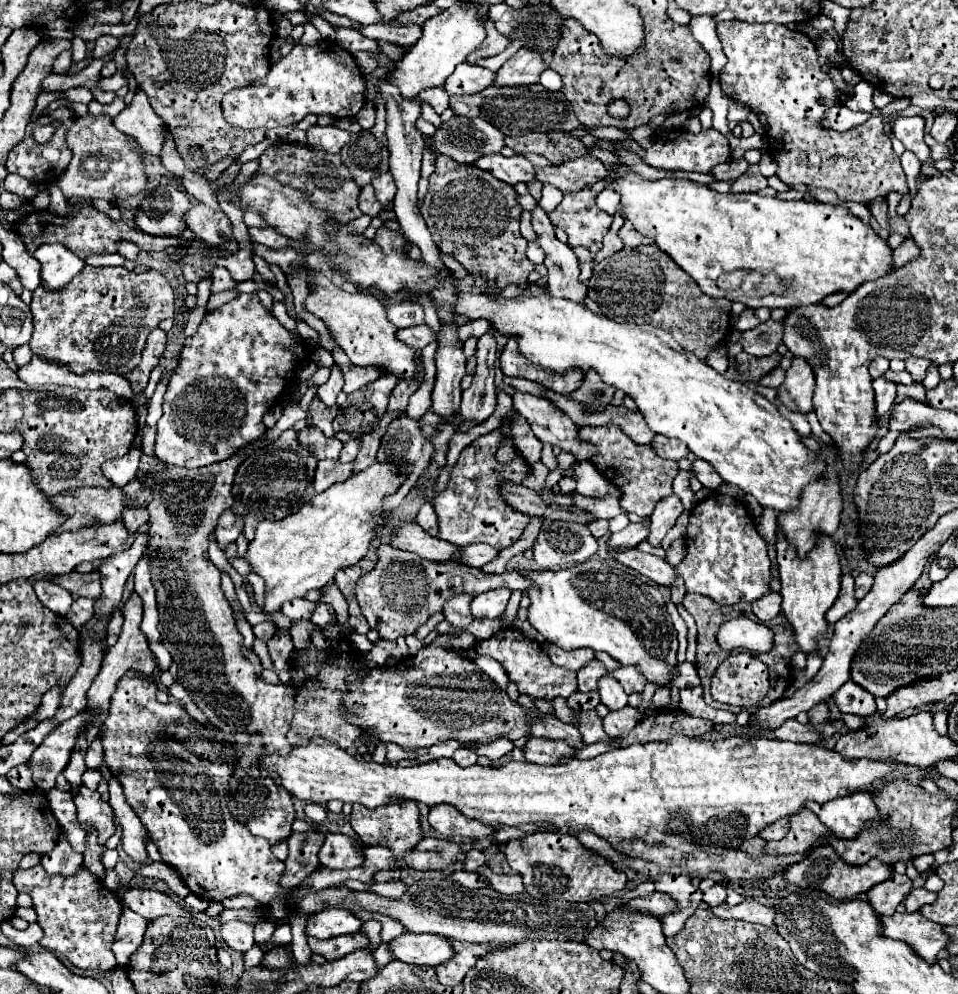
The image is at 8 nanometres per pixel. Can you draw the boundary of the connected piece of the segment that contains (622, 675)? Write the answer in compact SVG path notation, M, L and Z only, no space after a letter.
M620 667L620 669L616 669L616 671L612 671L610 673L622 687L624 687L624 691L630 695L630 693L642 693L642 689L644 689L644 685L646 685L646 681L644 681L644 675L642 673L638 673L638 669L636 667Z

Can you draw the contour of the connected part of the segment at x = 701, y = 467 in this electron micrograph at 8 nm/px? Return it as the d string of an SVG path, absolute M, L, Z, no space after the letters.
M696 459L694 463L692 463L692 469L690 469L694 475L696 475L696 479L702 483L702 487L706 487L706 489L712 489L712 491L716 491L724 481L720 481L720 477L716 477L716 471L712 469L712 465L708 465L706 461L702 461L702 459Z

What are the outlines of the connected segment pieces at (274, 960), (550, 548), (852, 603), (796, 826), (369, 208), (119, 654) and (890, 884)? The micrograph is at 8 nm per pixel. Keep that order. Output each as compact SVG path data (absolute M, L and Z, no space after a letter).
M274 947L266 953L262 967L266 969L286 969L292 963L292 953L288 947Z
M552 521L534 541L534 561L542 569L562 569L584 563L598 551L598 543L586 525Z
M842 575L842 585L840 585L840 595L834 601L832 609L828 609L826 619L828 623L836 623L840 617L848 615L852 609L856 609L856 597L854 597L854 577L852 575Z
M802 809L800 815L790 817L790 831L780 841L768 841L764 845L766 855L790 855L790 853L806 853L820 837L830 831L820 823L820 819Z
M372 185L362 187L362 193L360 193L360 209L362 209L362 213L366 213L370 217L378 217L378 213L382 211L382 205L374 197Z
M132 593L132 595L128 597L128 601L124 603L124 607L122 607L122 615L124 615L122 633L120 633L116 645L112 645L112 647L106 649L104 659L102 659L102 667L100 667L100 671L98 671L98 675L96 675L94 683L92 683L92 687L90 687L90 691L88 691L88 709L90 709L92 715L94 715L94 723L92 723L94 727L102 727L104 719L108 717L110 697L112 697L112 693L114 693L114 689L116 689L116 683L120 681L120 677L122 677L128 669L136 669L136 671L142 671L142 673L148 673L148 675L154 673L154 667L156 667L156 665L154 665L154 657L152 657L150 649L148 649L146 635L144 635L142 629L140 629L142 613L144 613L144 609L142 609L142 599L138 597L138 593Z
M894 873L888 881L882 881L880 885L872 887L866 893L866 897L878 915L892 915L896 913L896 907L906 899L910 891L912 891L912 881L906 875Z

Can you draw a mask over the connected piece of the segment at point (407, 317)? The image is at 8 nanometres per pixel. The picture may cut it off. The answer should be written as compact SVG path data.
M396 303L396 305L386 305L386 313L388 313L388 321L392 321L392 325L396 325L396 329L404 329L404 327L414 327L414 325L422 325L424 323L424 311L420 305L412 305L408 303Z

